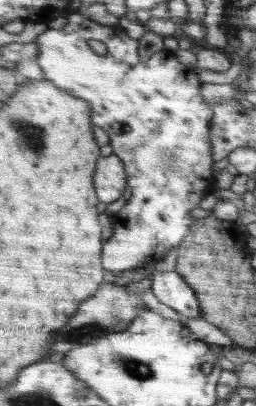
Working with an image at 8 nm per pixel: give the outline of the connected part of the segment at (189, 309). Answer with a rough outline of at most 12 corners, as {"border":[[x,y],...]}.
{"border":[[154,271],[151,290],[187,318],[201,318],[191,287],[175,271]]}

